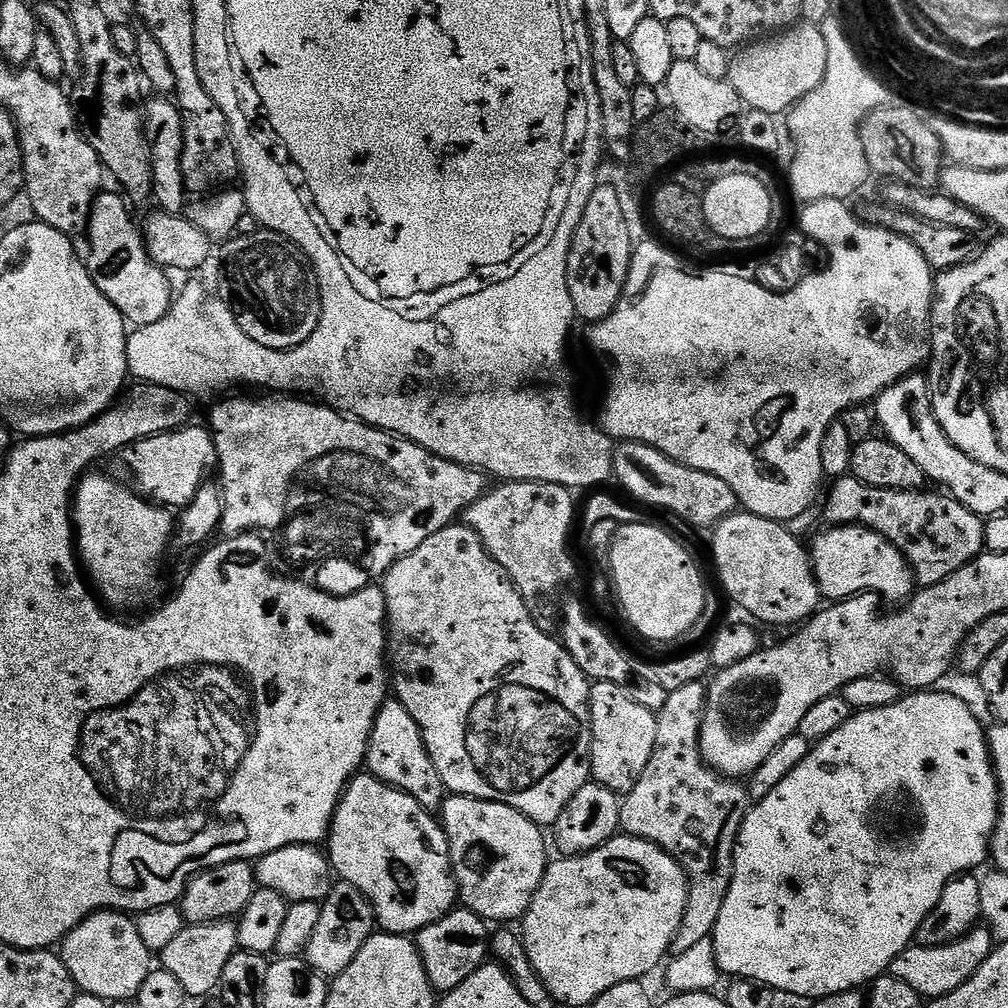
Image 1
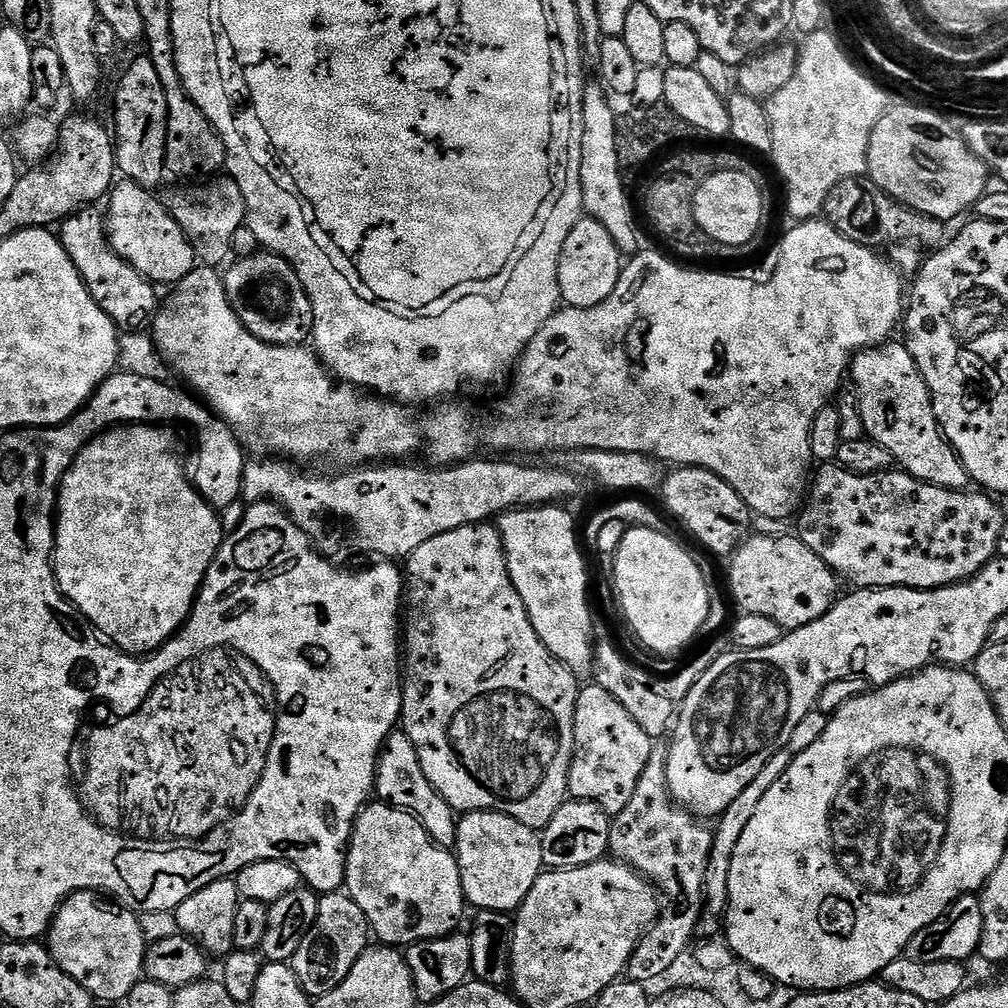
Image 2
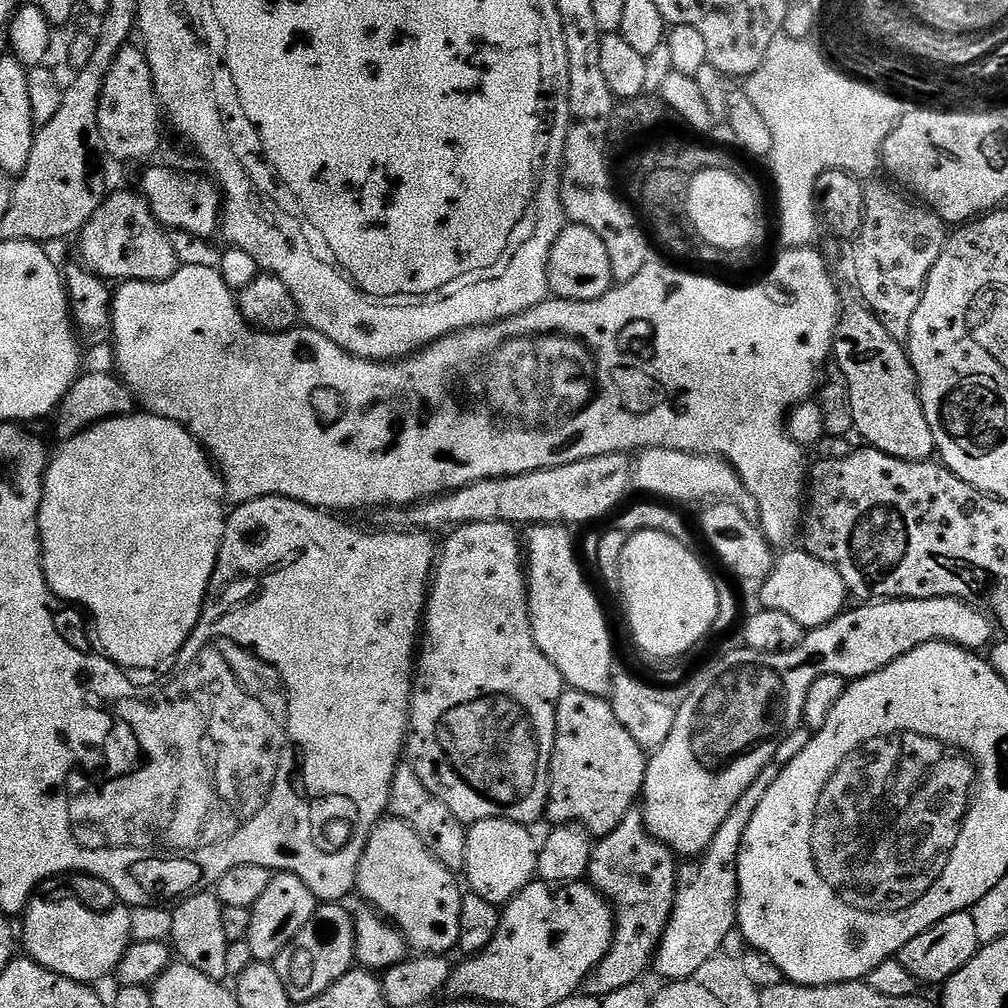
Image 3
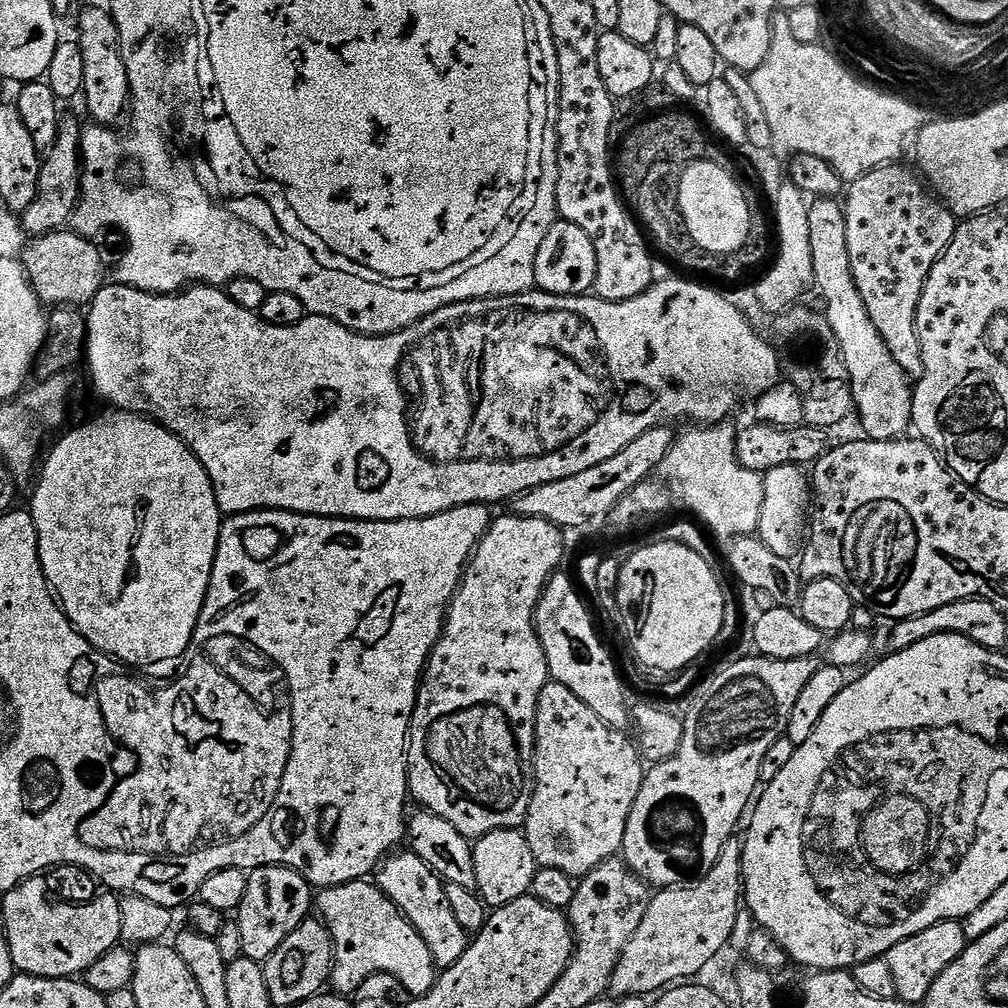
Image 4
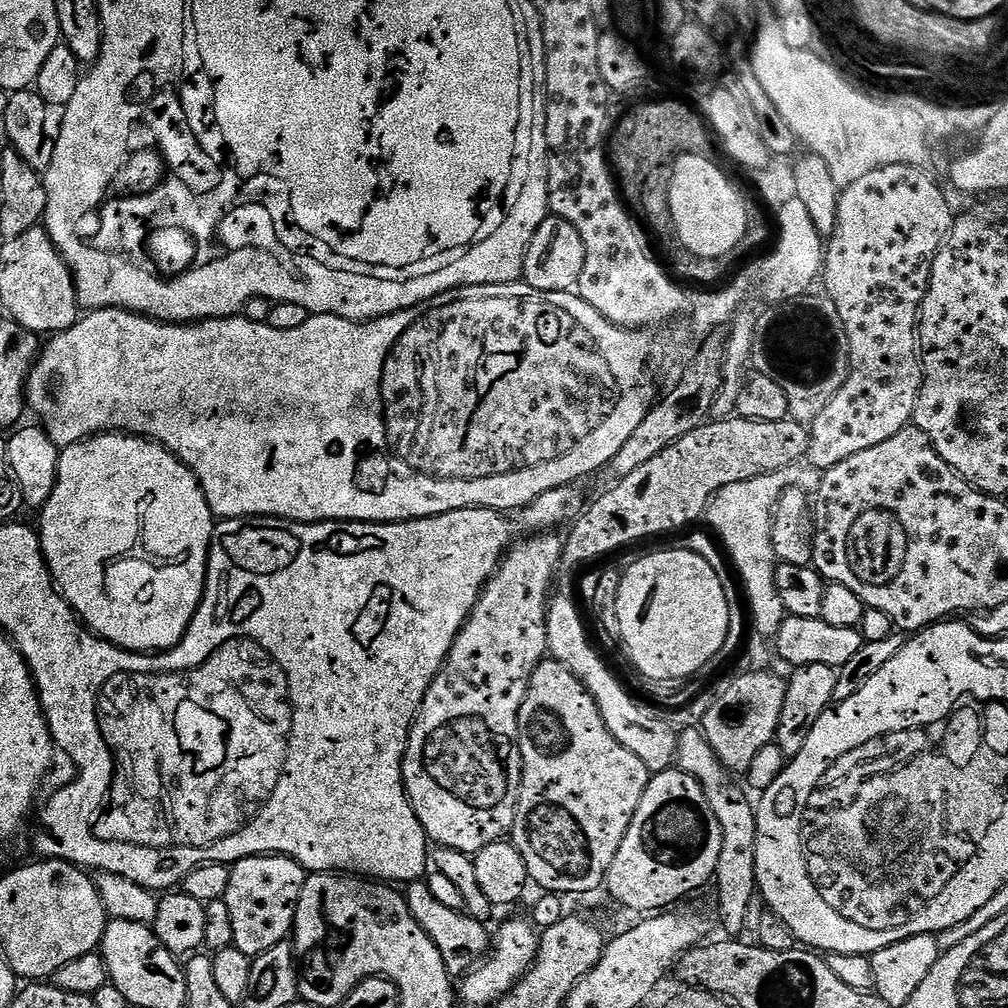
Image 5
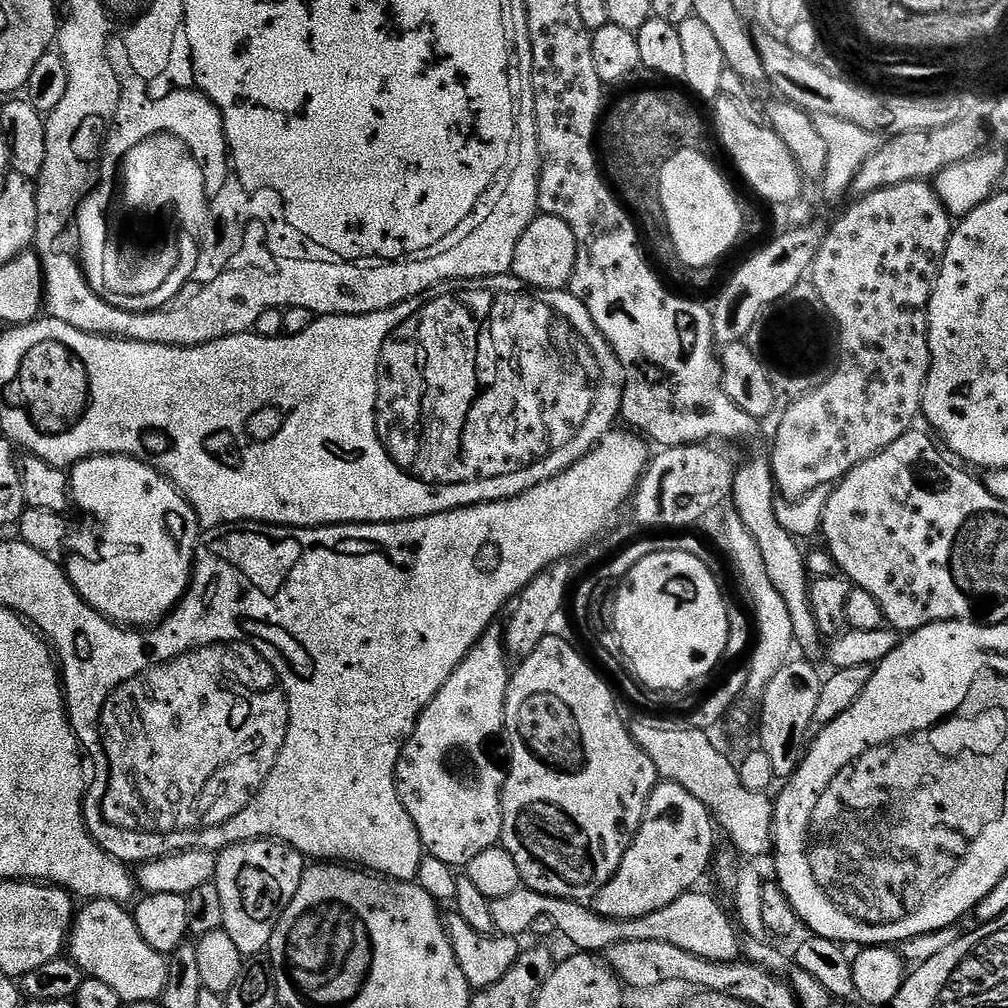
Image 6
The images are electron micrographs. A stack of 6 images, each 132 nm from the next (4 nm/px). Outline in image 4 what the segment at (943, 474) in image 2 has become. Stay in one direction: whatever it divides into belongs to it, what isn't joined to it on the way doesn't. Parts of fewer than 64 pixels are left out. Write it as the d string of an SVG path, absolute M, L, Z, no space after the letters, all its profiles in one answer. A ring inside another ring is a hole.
M816 198L809 207L810 249L813 259L813 281L824 295L823 311L838 338L842 358L846 362L848 384L854 412L860 415L863 435L870 440L899 440L912 423L913 385L910 377L896 362L882 342L870 314L866 314L866 302L858 294L854 274L850 270L850 250L846 250L846 214L841 201L836 198Z

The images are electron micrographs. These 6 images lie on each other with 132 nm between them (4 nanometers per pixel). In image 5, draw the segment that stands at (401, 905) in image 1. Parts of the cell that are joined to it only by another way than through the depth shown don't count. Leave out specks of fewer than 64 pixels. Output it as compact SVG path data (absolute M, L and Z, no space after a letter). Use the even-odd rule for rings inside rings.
M413 882L407 885L406 899L412 917L426 930L426 934L438 946L442 954L442 962L446 962L446 970L453 978L463 978L475 968L479 968L482 961L490 952L490 932L487 932L485 925L473 916L465 914L463 911L455 912L450 910L450 906L442 906L434 894L430 894L427 883Z

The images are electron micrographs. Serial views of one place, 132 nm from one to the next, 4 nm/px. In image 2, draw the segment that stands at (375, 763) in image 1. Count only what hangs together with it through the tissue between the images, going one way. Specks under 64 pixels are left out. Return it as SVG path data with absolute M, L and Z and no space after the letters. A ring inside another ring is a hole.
M403 730L394 731L386 738L384 748L380 751L380 762L376 765L374 792L383 803L418 818L434 843L449 850L455 849L458 814L448 805L446 798L442 798L442 794L438 794L434 786L430 786L430 778L426 778L422 762L418 762L418 750L414 750L414 742L410 742Z

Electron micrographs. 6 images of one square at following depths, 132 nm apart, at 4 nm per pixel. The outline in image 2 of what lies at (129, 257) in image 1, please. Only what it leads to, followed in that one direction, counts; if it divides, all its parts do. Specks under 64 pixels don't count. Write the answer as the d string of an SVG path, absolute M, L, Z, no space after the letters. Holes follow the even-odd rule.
M95 207L81 208L73 216L63 221L58 228L58 237L68 252L86 289L93 296L98 306L110 316L116 327L125 333L135 333L151 325L157 311L157 289L151 280L143 276L115 252L108 240L105 213L95 212Z

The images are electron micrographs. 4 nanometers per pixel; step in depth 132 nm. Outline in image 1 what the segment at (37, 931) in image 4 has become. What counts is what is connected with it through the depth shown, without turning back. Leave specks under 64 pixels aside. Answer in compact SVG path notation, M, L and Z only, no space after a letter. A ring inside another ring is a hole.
M115 910L93 912L91 916L87 916L59 945L58 955L64 961L66 970L70 970L70 974L80 992L94 994L109 1002L135 998L142 982L146 982L148 973L153 971L154 968L153 957L148 951L146 942L142 942L142 934L138 934L135 919L131 915Z

